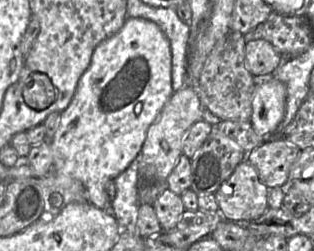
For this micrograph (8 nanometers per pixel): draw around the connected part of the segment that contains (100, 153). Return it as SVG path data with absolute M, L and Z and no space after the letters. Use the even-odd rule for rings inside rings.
M127 17L118 32L96 46L69 106L61 112L56 133L49 141L53 154L52 170L81 181L88 203L101 210L111 210L106 184L138 157L149 127L173 93L172 54L168 38L156 23L144 18Z

